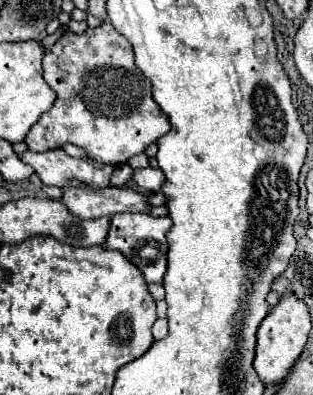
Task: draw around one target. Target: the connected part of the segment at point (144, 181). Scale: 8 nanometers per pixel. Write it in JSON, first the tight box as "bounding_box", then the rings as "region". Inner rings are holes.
{"bounding_box":[132,167,166,193],"region":[[[154,167],[136,169],[132,179],[136,181],[136,185],[138,185],[140,189],[144,189],[144,191],[152,191],[152,193],[160,191],[160,189],[162,189],[162,185],[164,185],[164,181],[166,181],[164,173],[162,173],[160,169],[154,169]]]}

